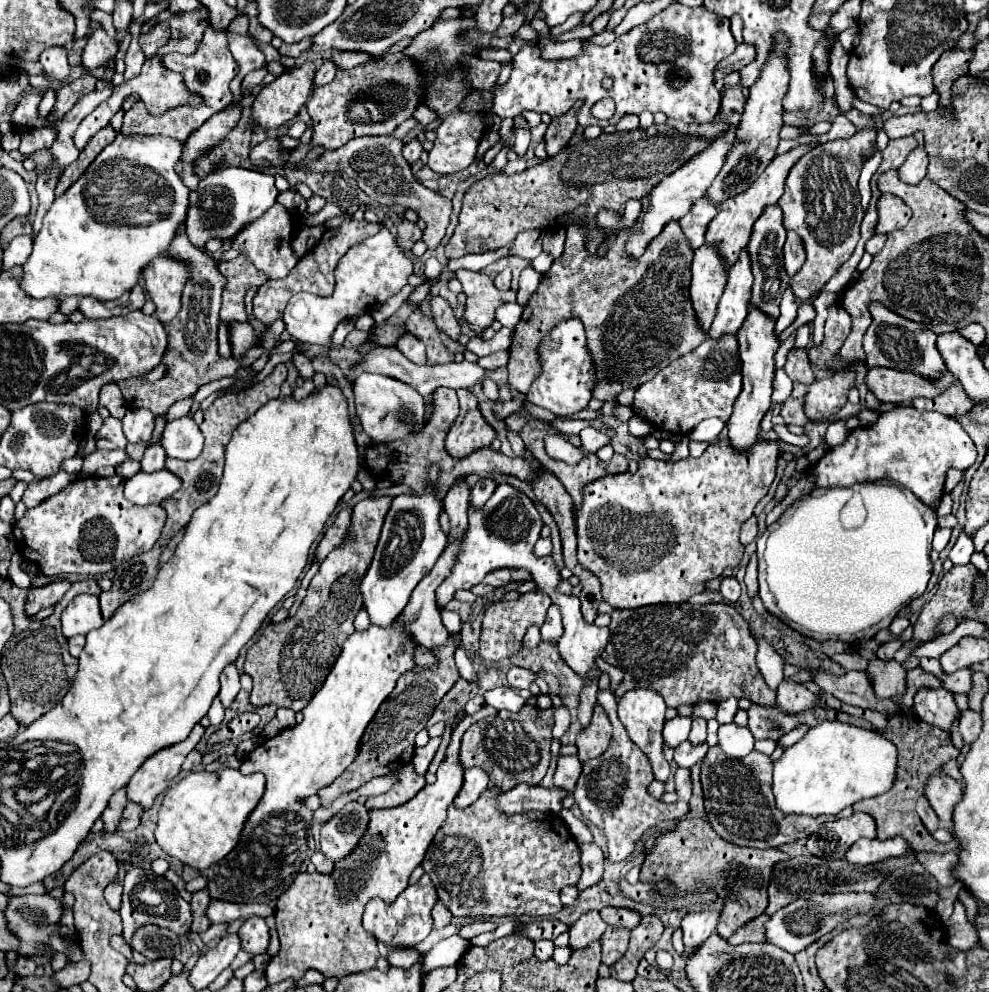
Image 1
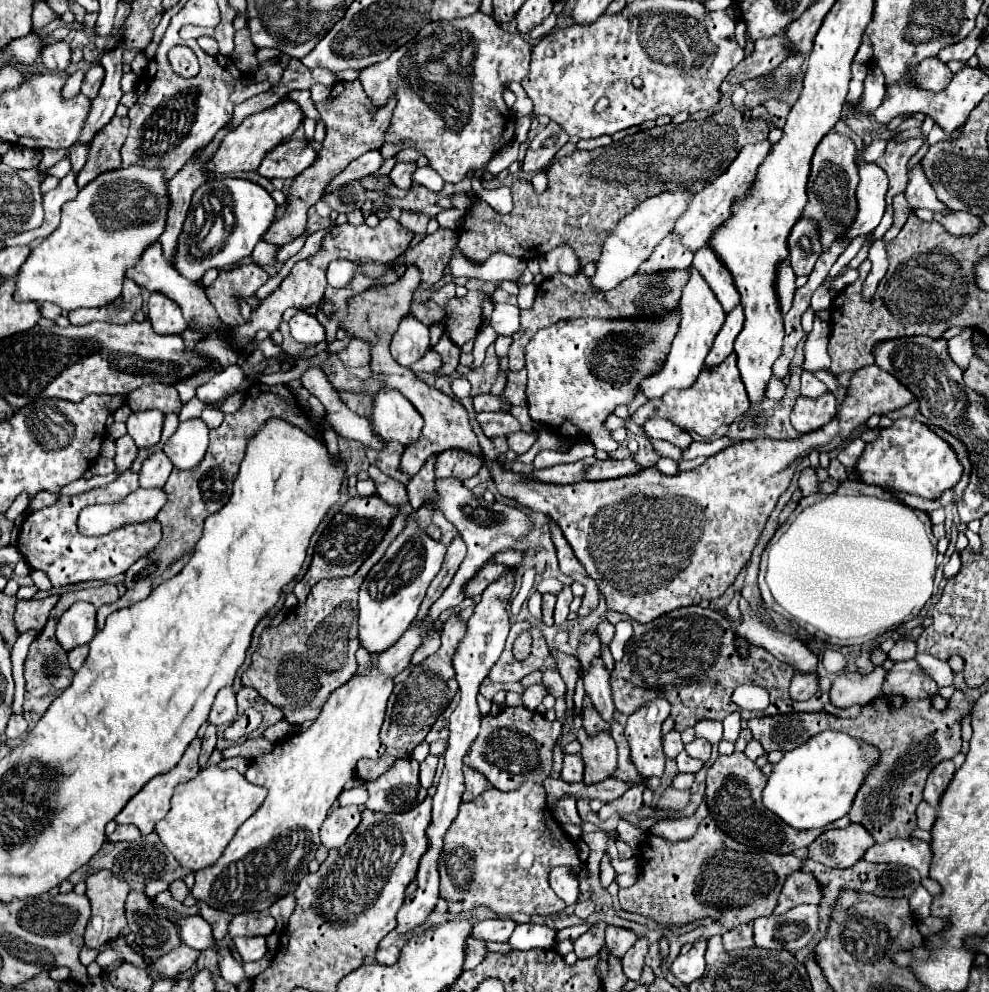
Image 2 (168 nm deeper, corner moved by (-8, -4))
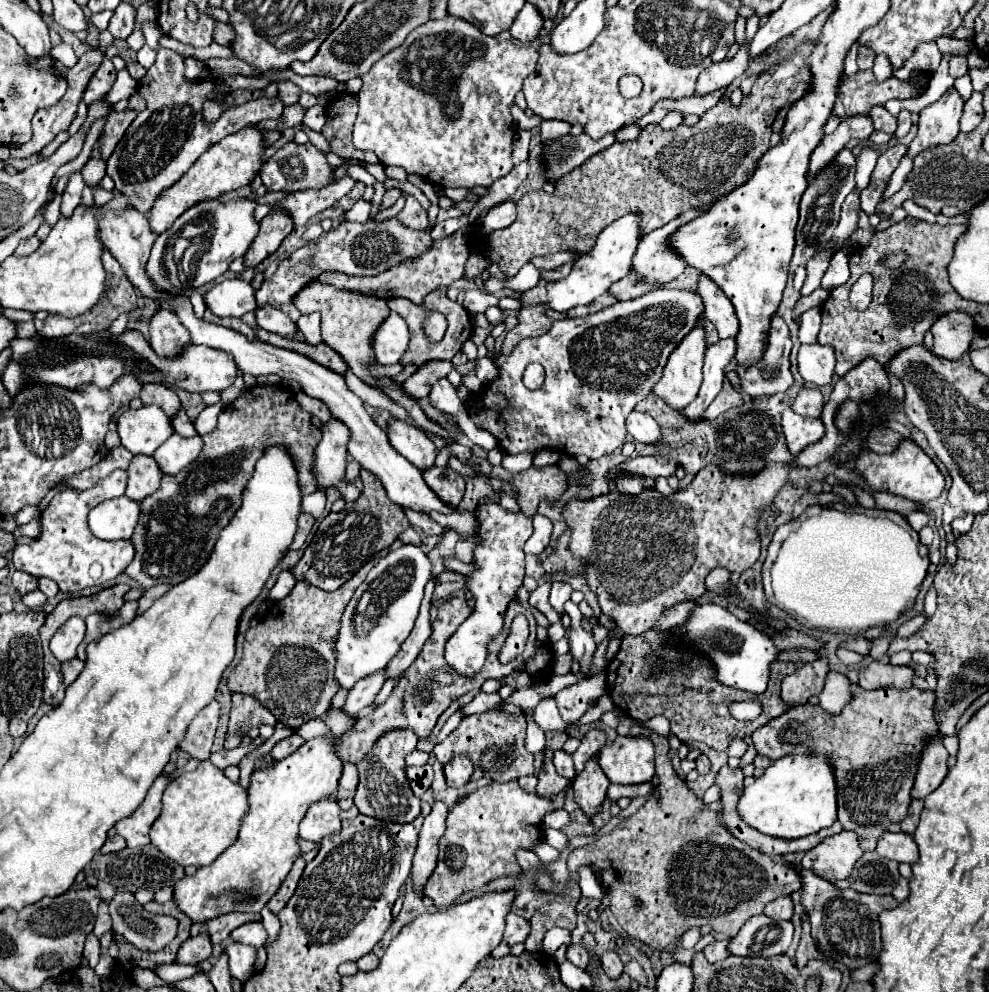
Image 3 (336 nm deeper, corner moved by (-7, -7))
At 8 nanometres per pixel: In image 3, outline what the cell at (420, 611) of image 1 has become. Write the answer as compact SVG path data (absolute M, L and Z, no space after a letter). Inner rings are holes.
M376 672L372 676L366 676L364 680L356 682L354 688L348 692L348 698L346 698L342 710L348 716L356 716L362 708L366 708L374 702L374 696L382 688L382 684L384 684L384 672Z

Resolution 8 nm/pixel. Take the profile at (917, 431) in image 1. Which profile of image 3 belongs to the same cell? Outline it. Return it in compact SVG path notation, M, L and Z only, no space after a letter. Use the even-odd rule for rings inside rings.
M904 440L902 446L888 456L880 456L872 450L862 452L856 460L856 470L864 476L872 490L902 496L912 502L928 502L932 498L938 498L944 490L944 476L936 464L914 444L914 440Z

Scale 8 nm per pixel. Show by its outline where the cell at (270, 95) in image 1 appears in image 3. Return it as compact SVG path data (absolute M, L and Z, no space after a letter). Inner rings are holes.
M254 126L244 128L232 136L226 136L224 140L208 148L208 152L204 152L200 160L192 164L192 170L188 170L180 178L180 184L174 184L172 188L168 188L168 192L162 192L160 200L156 200L156 204L146 212L152 232L162 234L164 230L168 230L174 224L174 220L188 208L196 206L196 202L218 200L222 194L250 184L252 178L258 174L258 168L262 166L262 154L264 154L262 132L256 130Z

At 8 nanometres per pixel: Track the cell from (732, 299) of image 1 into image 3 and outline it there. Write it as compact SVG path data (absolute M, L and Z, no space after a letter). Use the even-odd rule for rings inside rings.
M732 338L720 340L718 344L714 344L706 350L704 368L702 368L702 372L704 372L702 388L698 392L698 398L682 410L682 414L688 422L694 424L694 422L702 420L704 410L712 404L712 400L718 396L718 392L722 388L724 368L734 358L734 354L736 354L736 342Z

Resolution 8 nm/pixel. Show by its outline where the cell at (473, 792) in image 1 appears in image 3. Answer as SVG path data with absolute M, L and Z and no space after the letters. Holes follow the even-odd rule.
M454 756L448 764L444 764L446 784L454 788L464 788L472 776L472 762L468 756Z

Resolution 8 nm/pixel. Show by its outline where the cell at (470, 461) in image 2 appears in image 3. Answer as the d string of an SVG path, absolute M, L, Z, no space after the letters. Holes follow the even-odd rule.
M430 468L424 474L424 482L428 484L428 488L432 488L432 492L436 492L436 496L440 496L440 500L444 500L444 504L448 504L450 508L456 508L458 502L464 496L464 478L448 468Z

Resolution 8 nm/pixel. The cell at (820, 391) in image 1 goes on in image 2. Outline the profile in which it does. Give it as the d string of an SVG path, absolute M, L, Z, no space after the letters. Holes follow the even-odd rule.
M827 391L825 395L811 399L811 397L799 397L793 413L791 413L791 423L799 433L809 433L815 431L823 425L827 425L835 415L837 415L837 397L833 391Z

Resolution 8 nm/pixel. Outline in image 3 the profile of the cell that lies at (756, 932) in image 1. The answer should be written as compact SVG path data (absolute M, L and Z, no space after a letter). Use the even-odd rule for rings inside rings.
M718 940L718 942L710 944L710 946L706 946L706 948L704 948L706 960L708 960L708 962L720 962L720 960L724 960L724 958L728 956L726 946L728 946L728 940Z

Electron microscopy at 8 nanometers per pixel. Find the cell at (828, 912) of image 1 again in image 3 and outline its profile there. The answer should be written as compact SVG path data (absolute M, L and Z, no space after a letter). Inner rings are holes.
M764 914L752 916L740 932L730 940L728 954L732 956L764 956L784 954L792 942L792 922L772 920Z

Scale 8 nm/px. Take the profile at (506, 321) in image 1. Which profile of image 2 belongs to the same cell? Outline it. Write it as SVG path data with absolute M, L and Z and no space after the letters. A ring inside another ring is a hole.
M495 305L495 311L491 315L491 327L499 335L513 335L519 331L519 319L521 319L521 309L517 305Z

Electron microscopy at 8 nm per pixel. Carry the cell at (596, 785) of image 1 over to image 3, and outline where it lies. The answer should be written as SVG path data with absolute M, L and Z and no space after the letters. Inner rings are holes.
M568 600L564 604L564 612L572 620L570 622L570 650L572 650L572 656L578 658L580 660L580 668L584 672L588 672L590 662L592 662L592 654L596 650L596 642L594 642L592 634L582 628L582 612L572 600Z

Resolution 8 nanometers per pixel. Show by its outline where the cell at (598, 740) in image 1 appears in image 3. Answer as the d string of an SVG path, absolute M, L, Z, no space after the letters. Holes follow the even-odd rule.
M594 758L588 760L586 768L576 776L572 786L574 800L586 818L592 820L600 812L608 786L610 786L610 780L604 776L600 764Z

